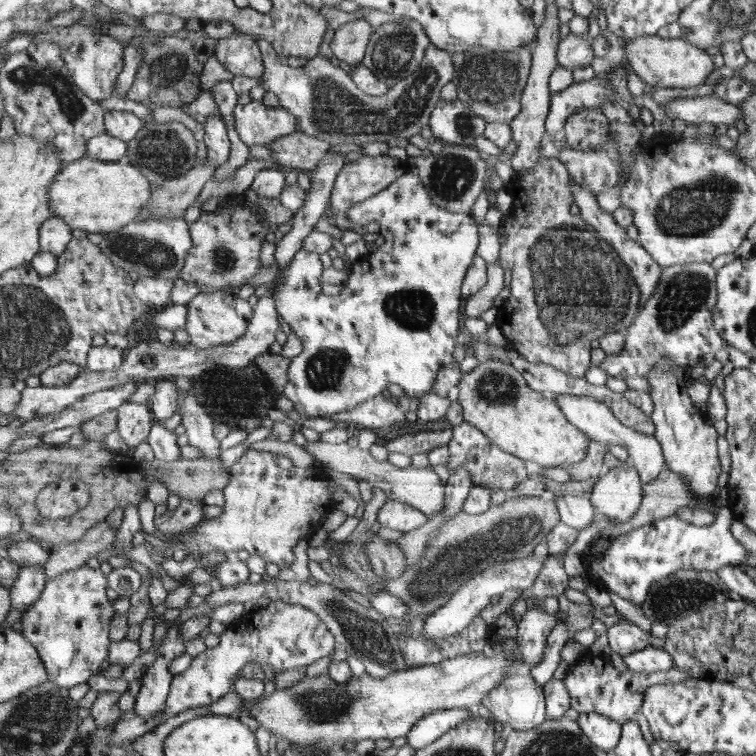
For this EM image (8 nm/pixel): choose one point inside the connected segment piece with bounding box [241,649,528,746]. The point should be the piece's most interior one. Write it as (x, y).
(315, 710)

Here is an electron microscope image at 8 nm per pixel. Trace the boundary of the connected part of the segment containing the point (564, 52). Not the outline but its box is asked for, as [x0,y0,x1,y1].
[559,33,595,72]

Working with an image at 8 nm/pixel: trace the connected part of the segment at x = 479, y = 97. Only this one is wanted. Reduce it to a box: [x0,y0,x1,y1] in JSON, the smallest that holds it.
[450,47,532,125]

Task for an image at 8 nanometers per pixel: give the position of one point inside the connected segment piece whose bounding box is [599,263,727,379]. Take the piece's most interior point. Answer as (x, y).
(677, 323)

